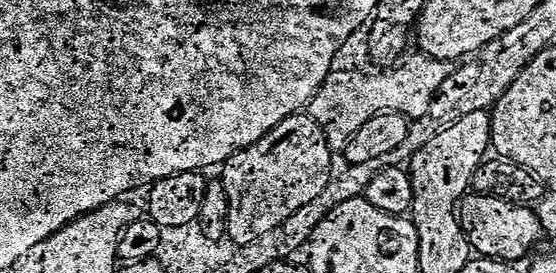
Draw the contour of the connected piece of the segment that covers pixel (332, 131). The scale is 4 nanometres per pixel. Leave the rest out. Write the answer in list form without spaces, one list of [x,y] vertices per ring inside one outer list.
[[[420,52],[414,54],[408,55],[393,69],[377,72],[381,74],[352,76],[351,73],[340,70],[329,74],[319,92],[309,103],[307,113],[323,128],[331,150],[344,151],[345,146],[358,134],[359,129],[377,115],[400,114],[413,122],[429,118],[432,103],[443,82],[451,76],[455,68],[452,63],[435,60],[426,54]]]

